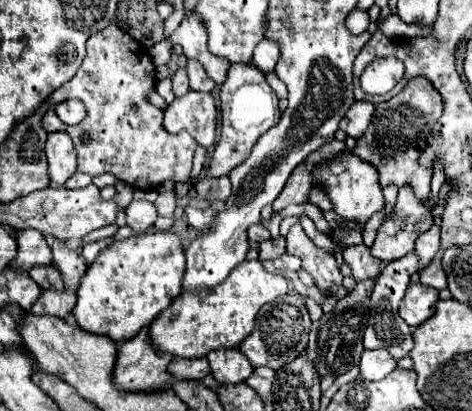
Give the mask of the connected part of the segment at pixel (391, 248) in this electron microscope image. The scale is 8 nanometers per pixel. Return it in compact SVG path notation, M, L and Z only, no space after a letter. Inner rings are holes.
M401 186L399 188L399 196L395 202L395 212L393 216L387 216L385 222L379 226L375 242L371 246L371 254L383 262L391 262L397 258L403 258L405 254L415 250L415 240L419 238L419 234L423 234L425 230L429 230L433 226L433 214L429 208L425 208L425 202L419 200L415 196L415 192L411 190L411 186Z

